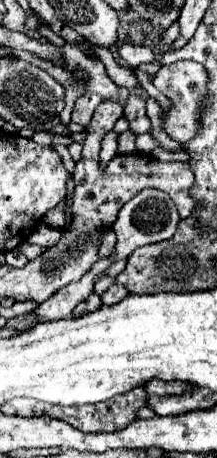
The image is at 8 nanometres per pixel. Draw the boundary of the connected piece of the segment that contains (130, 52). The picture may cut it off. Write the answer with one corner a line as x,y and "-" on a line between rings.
120,41
111,50
116,51
128,65
134,68
142,63
152,63
156,55
156,52
150,47
134,47
129,43

